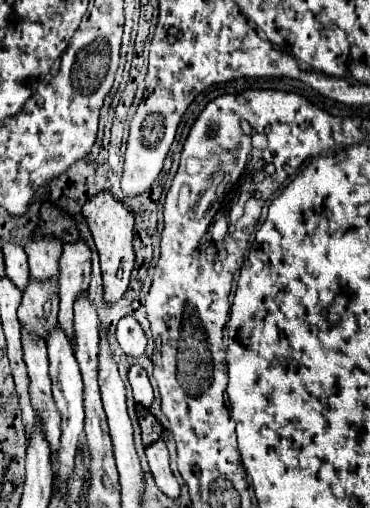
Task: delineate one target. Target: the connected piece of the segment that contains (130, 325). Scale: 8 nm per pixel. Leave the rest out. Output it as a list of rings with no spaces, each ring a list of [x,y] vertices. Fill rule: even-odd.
[[[124,316],[124,318],[118,322],[116,338],[118,338],[120,348],[122,348],[128,356],[138,358],[138,356],[142,356],[144,350],[146,350],[144,330],[140,328],[140,324],[136,322],[134,316]]]

